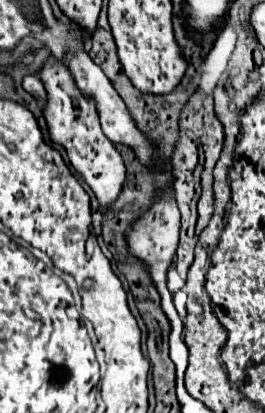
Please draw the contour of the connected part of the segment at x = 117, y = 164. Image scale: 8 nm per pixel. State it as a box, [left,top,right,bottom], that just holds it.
[41,59,127,215]

